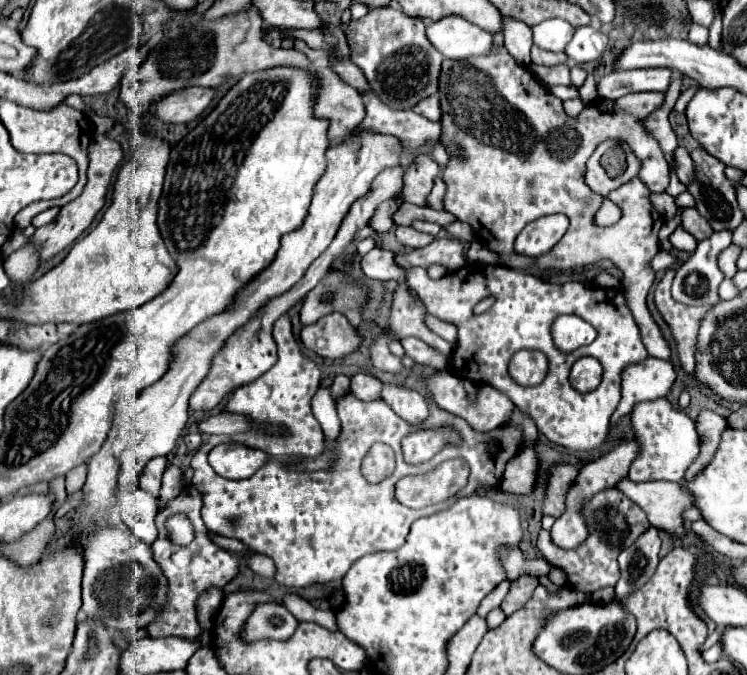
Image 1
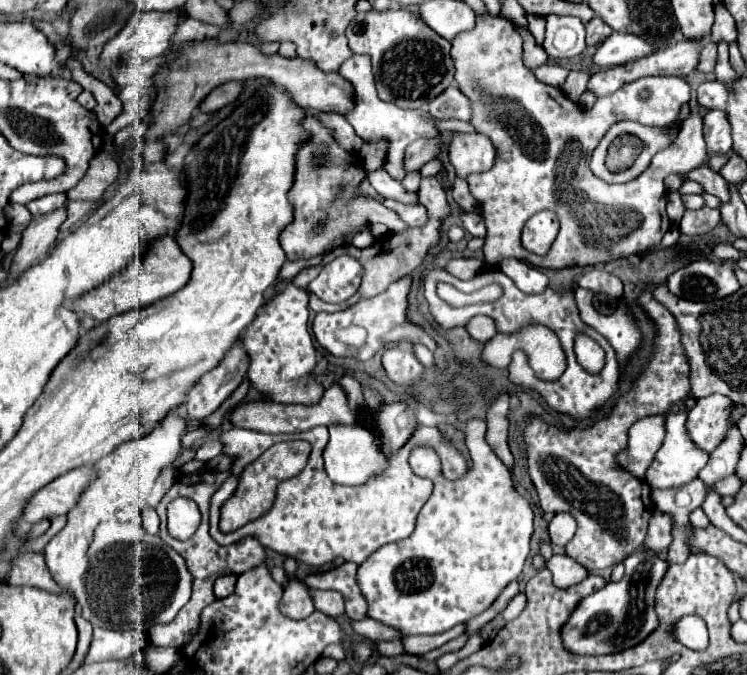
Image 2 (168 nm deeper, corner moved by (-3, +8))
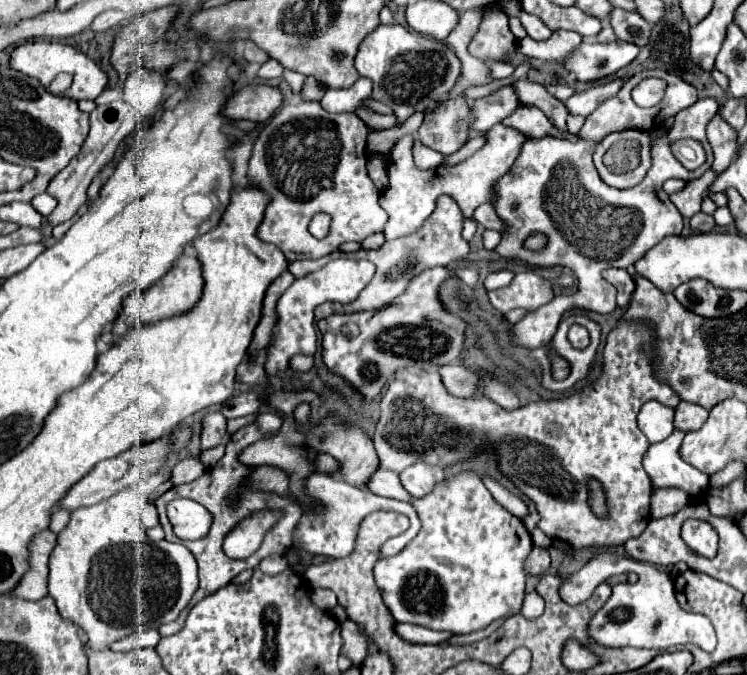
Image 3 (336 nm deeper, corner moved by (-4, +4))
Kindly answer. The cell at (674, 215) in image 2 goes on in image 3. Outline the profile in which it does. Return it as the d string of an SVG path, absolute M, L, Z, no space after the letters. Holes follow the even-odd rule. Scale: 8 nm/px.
M708 170L704 176L700 176L698 180L688 182L680 192L670 194L670 202L678 208L678 212L684 218L690 218L692 214L696 214L700 210L700 196L708 190L708 186L714 182L718 174L714 174L714 170Z

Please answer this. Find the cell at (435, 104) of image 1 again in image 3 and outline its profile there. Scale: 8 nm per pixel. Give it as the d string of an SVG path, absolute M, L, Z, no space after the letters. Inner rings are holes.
M508 84L500 90L496 90L494 94L484 96L474 102L474 114L476 114L474 128L478 132L488 132L494 124L508 118L520 106L522 106L522 102L520 102L516 88L512 84Z

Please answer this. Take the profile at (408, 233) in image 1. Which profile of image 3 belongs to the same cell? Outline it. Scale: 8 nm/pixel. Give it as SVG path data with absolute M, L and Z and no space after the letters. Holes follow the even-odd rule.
M292 102L280 108L280 112L264 126L260 132L250 166L248 166L248 182L256 188L264 190L270 196L270 202L264 210L264 220L256 230L256 236L268 244L274 244L282 250L288 262L302 258L322 258L334 252L344 242L362 242L370 234L382 232L386 224L386 212L378 204L378 188L366 174L366 136L368 126L356 114L330 114L320 102ZM326 212L332 216L330 234L322 240L316 240L308 232L308 222L314 214Z

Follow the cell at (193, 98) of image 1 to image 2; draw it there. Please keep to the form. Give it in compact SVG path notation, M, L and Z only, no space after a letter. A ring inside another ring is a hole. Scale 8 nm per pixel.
M225 82L225 84L217 86L199 104L199 112L215 112L215 110L223 108L225 104L233 102L239 96L239 92L241 92L241 84L239 82Z

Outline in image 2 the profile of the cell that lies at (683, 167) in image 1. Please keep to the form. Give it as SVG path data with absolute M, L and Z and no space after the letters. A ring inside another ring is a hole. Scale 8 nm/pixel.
M703 164L701 168L689 172L687 178L699 182L705 192L709 192L709 194L721 198L721 202L729 200L729 192L727 192L727 182L725 182L725 178L723 178L723 176L717 176L717 172L709 168L709 164Z

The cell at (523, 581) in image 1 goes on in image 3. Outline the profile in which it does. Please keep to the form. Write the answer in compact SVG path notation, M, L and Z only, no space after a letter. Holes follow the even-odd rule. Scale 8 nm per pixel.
M532 546L532 554L526 560L526 576L544 576L550 568L550 554L546 548Z

